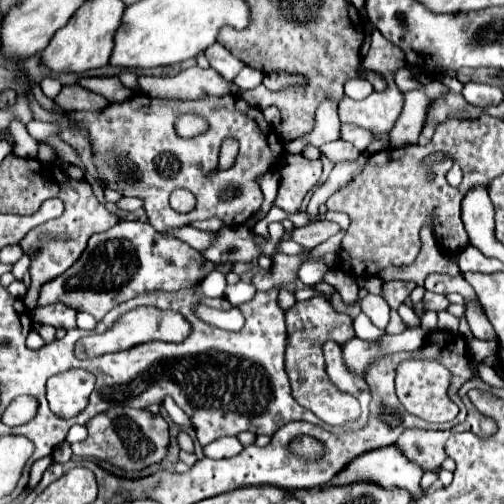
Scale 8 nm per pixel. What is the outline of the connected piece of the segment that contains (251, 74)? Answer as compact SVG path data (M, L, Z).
M243 67L243 69L239 71L239 75L235 77L233 83L235 83L239 89L255 89L257 85L261 85L261 81L263 81L263 73L257 73L255 69Z

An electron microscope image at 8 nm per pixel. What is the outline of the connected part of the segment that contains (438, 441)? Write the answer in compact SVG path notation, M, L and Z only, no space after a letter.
M409 429L397 439L397 447L409 461L415 461L423 471L437 471L445 459L445 441L449 431Z

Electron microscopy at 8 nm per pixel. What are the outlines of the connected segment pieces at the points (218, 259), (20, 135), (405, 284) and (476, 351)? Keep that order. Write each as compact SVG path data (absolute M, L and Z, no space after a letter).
M223 227L215 231L215 241L203 251L203 257L213 263L249 263L259 257L259 249L247 227Z
M14 120L8 126L8 131L14 140L13 153L25 159L37 159L38 141L29 135L26 126Z
M387 281L383 283L383 297L391 309L399 309L399 305L411 295L415 287L416 284L409 281Z
M473 338L467 344L472 359L477 363L481 363L487 355L497 354L498 352L498 344L495 341L483 341Z

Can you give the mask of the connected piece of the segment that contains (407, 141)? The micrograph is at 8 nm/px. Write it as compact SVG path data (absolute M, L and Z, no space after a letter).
M415 89L405 95L405 107L401 117L397 119L395 129L389 133L391 137L391 147L405 147L405 145L415 145L423 127L425 127L425 117L431 109L429 97L425 97L423 89Z

